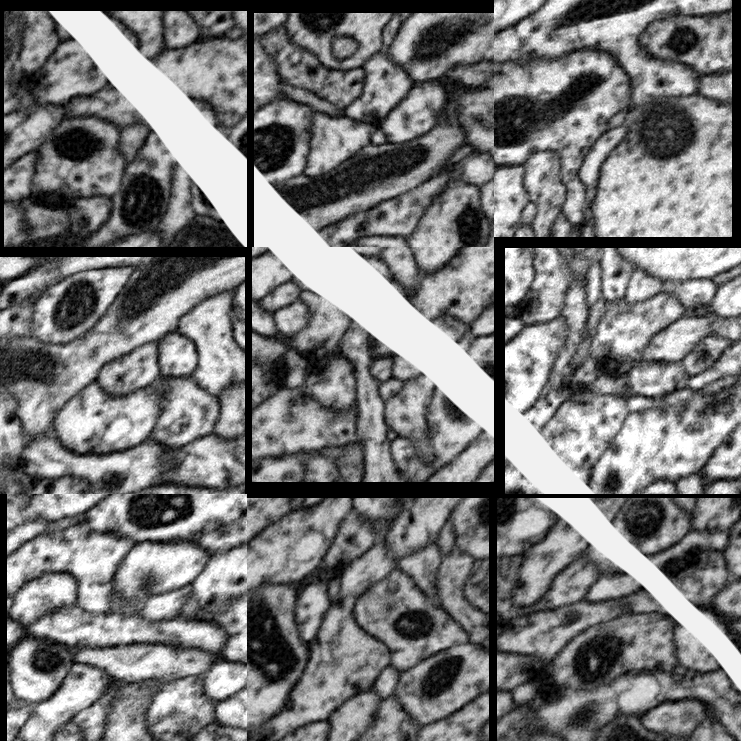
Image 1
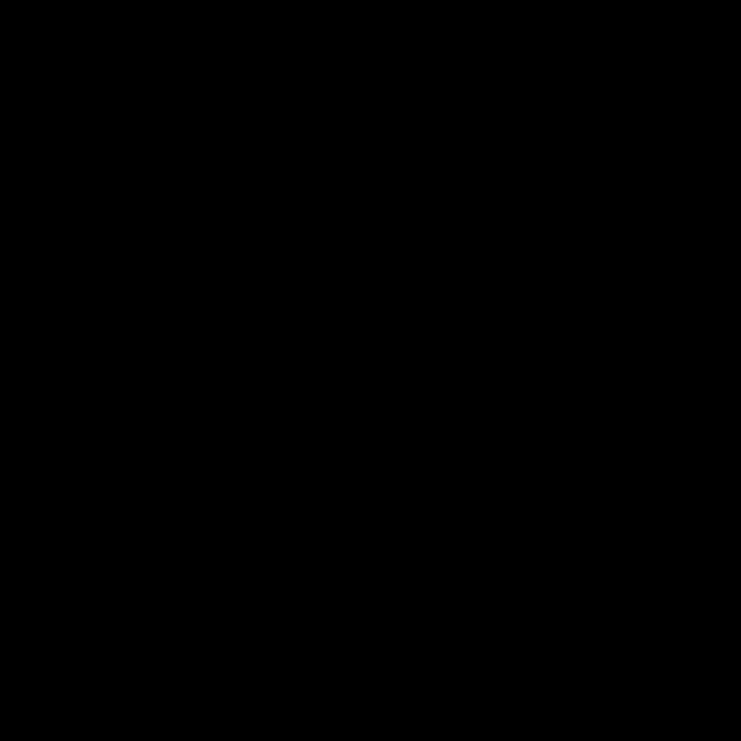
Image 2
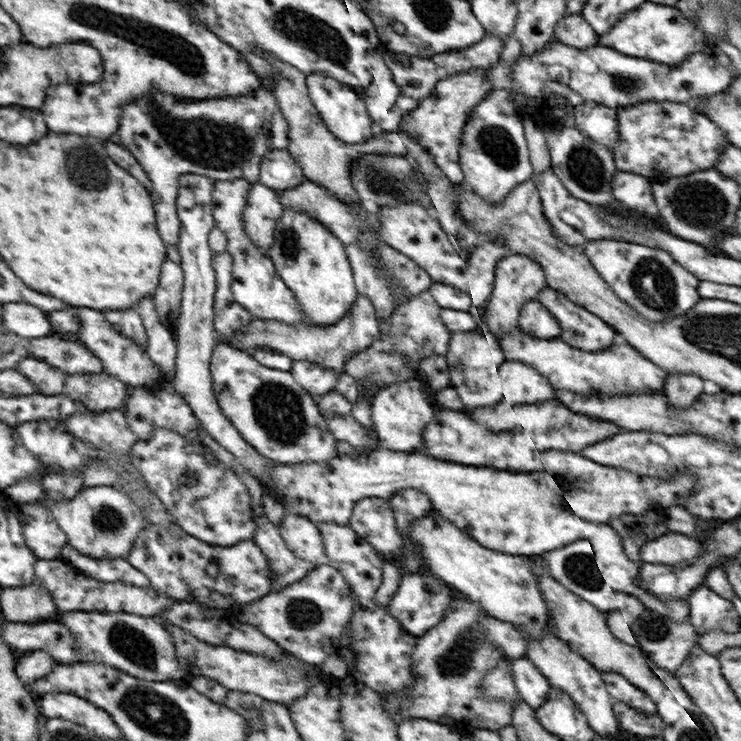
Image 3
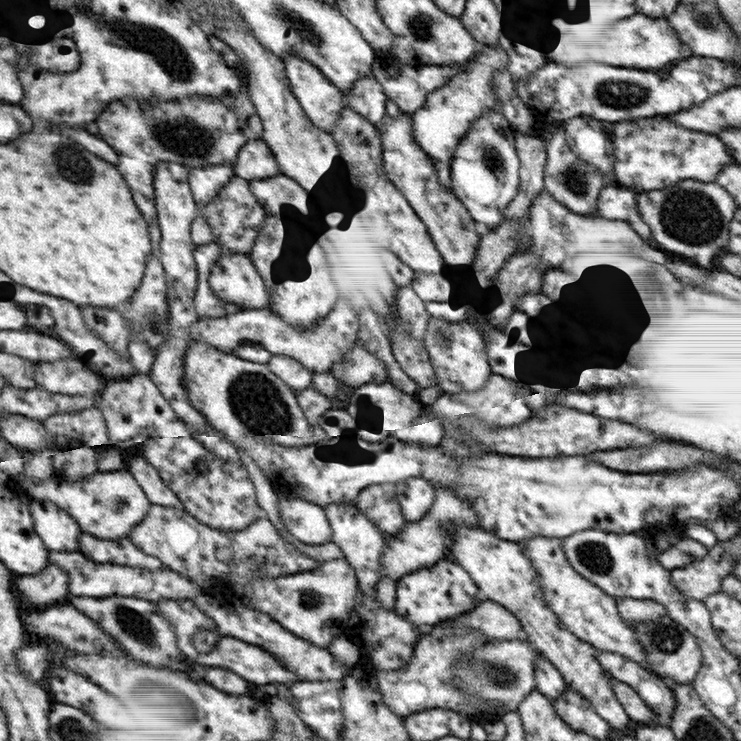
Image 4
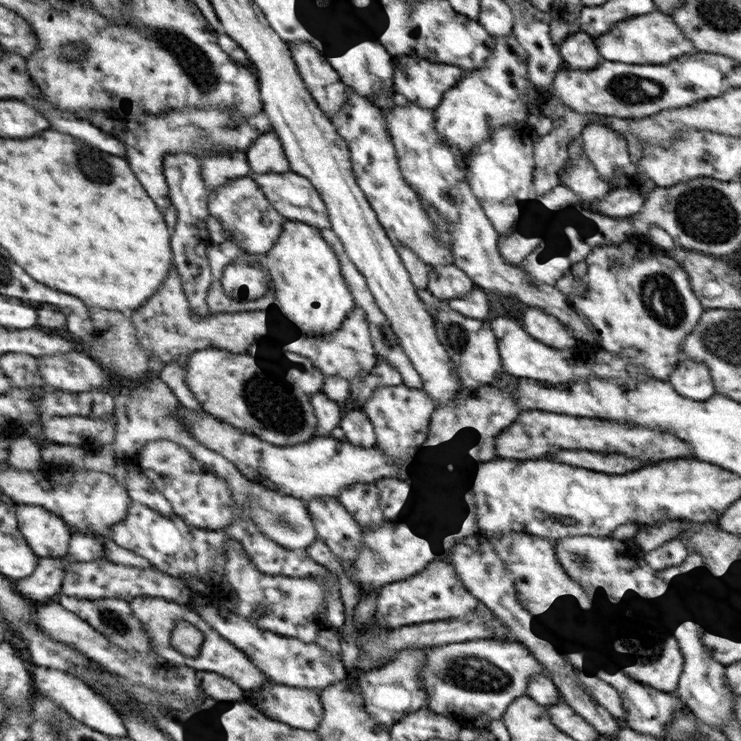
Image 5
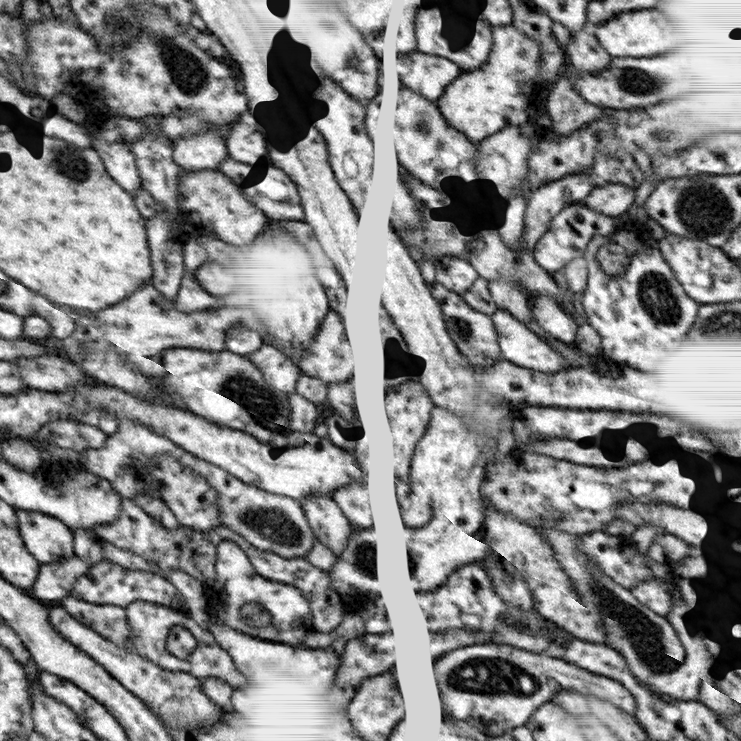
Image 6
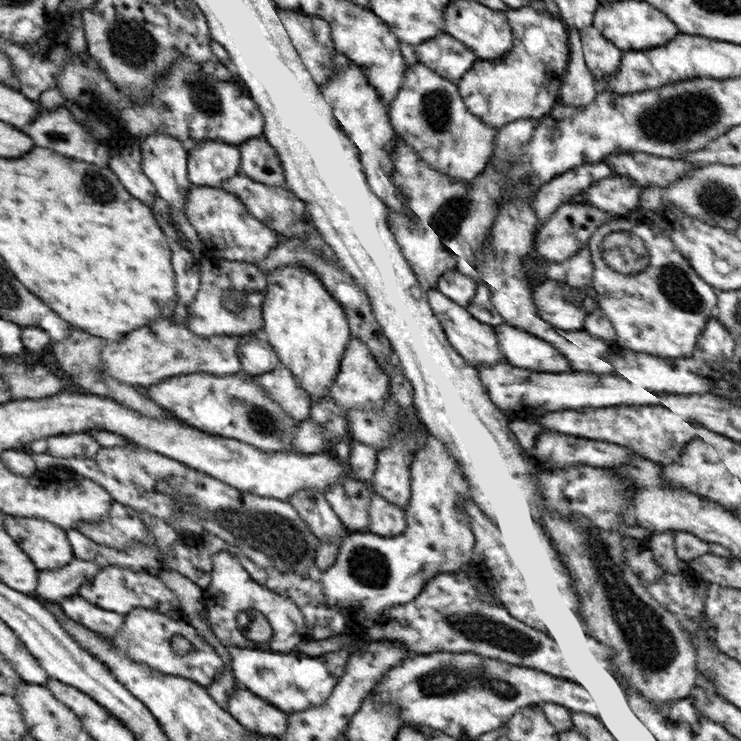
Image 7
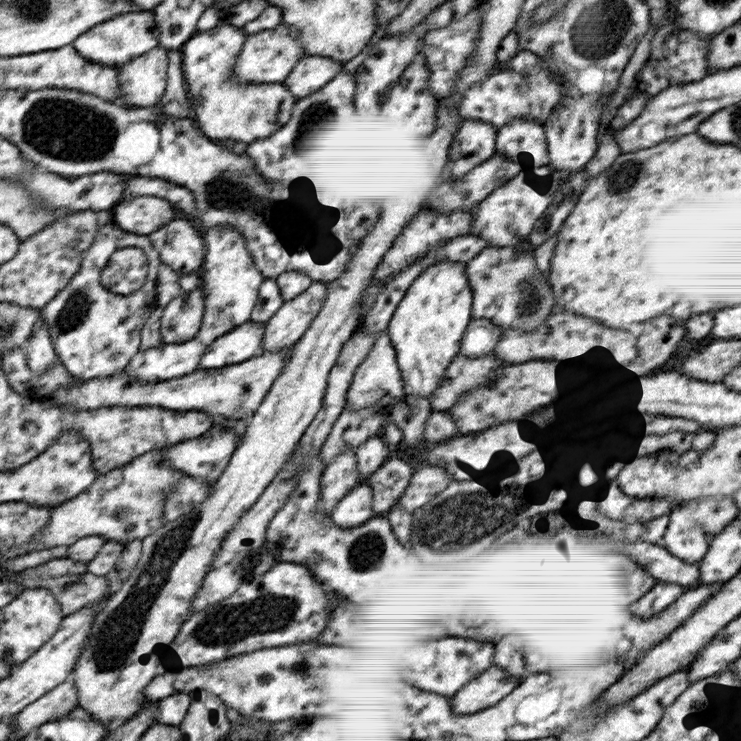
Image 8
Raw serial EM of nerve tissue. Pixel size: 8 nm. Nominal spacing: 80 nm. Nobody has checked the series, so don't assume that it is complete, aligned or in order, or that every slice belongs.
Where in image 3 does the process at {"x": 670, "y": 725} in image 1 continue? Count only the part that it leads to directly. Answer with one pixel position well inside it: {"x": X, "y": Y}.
{"x": 76, "y": 709}

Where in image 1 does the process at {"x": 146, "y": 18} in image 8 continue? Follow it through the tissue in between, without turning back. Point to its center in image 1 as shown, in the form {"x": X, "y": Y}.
{"x": 75, "y": 69}

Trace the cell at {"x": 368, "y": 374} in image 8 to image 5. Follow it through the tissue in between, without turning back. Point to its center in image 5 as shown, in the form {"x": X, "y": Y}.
{"x": 166, "y": 326}

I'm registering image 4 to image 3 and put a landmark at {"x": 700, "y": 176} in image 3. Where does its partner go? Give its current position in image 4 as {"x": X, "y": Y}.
{"x": 690, "y": 188}

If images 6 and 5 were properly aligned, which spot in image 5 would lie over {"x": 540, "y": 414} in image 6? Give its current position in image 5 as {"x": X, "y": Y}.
{"x": 538, "y": 420}

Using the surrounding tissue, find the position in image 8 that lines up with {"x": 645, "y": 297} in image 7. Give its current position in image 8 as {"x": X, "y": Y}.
{"x": 107, "y": 315}

